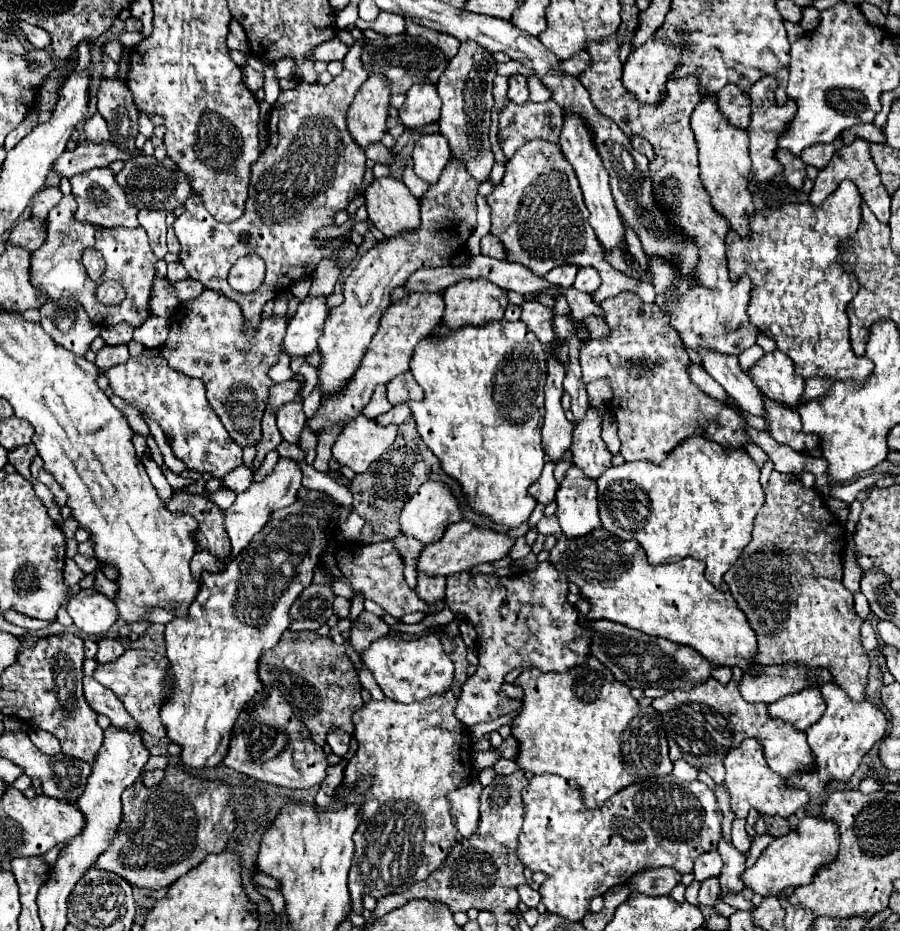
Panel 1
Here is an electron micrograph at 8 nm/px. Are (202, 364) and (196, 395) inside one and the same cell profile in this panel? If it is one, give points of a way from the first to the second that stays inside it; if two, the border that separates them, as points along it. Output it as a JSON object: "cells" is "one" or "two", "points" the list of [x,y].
{"cells":"two","points":[[156,351],[164,355],[164,358],[168,360],[168,364],[172,368],[180,369],[180,372],[204,382],[212,410],[220,418],[231,438]]}

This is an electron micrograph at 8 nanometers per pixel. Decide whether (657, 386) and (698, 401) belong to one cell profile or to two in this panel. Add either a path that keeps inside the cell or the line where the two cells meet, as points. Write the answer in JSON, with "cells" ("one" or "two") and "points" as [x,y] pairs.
{"cells":"one","points":[[670,389]]}

